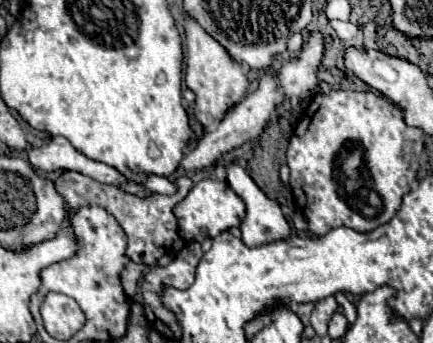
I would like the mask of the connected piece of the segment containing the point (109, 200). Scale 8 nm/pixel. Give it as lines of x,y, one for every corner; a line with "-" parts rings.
65,171
65,175
61,175
55,181
55,187
65,197
67,207
77,209
81,205
99,205
99,207
105,207
111,215
115,215
115,219
119,221
119,225
123,227
123,231
129,239
127,255
131,257
131,261
145,263
147,267
157,265
159,257
163,257
167,251
171,251
173,241
179,237
177,217
173,213
173,207
185,199
185,195
189,193
193,183
191,183
191,179
181,177
181,179
175,181
175,185
179,187
179,191
171,197
155,195
155,197
149,197
149,199
141,199
141,197
135,197
135,195
127,195
127,193
119,191
117,187
97,183
95,179
91,179
87,175
81,175
77,171

